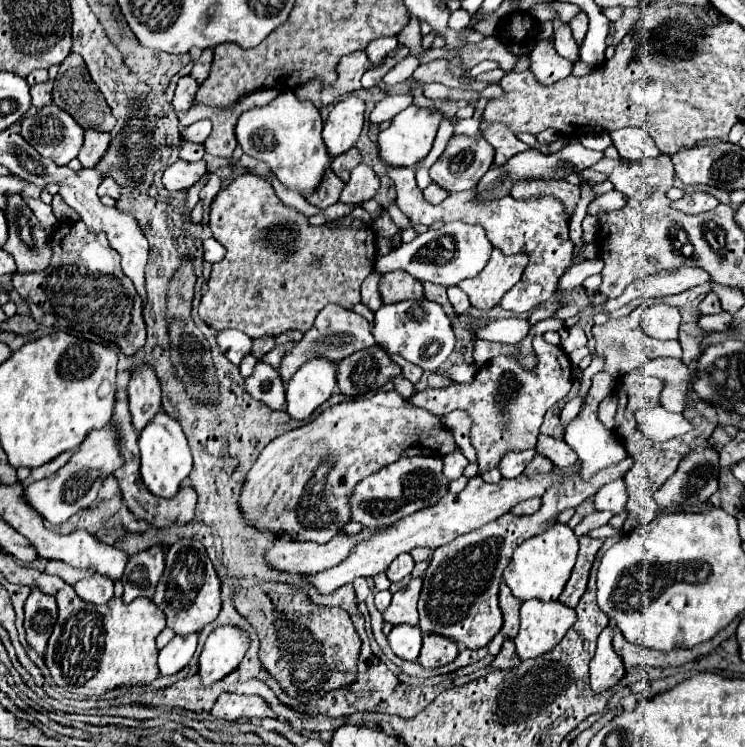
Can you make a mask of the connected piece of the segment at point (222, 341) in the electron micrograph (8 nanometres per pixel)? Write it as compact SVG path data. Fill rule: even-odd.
M222 331L216 337L222 353L234 363L240 365L242 357L248 355L252 351L252 339L248 339L246 335L242 335L240 331Z

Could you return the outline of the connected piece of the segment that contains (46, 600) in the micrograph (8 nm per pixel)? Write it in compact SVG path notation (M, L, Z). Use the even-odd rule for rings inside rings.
M32 589L30 597L24 603L24 629L28 645L38 653L44 655L48 637L52 635L52 627L56 623L58 609L56 599L52 595L44 595L38 589Z

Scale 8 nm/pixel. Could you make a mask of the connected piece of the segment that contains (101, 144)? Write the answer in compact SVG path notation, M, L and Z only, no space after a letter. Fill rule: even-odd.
M86 131L84 135L84 147L82 153L78 155L78 161L82 163L82 167L96 167L100 157L104 157L106 149L110 145L110 135L102 133L102 131Z

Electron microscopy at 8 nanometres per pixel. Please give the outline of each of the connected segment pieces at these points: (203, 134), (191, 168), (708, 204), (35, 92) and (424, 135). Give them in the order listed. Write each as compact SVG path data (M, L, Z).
M200 119L196 123L192 123L190 127L186 127L184 131L180 131L182 141L190 141L190 143L204 143L204 139L210 135L212 131L212 123L208 119Z
M178 159L174 165L170 165L164 171L162 183L168 191L180 191L180 189L192 187L204 173L206 173L206 163L204 161L188 163L188 161Z
M692 193L692 195L684 195L678 201L672 201L674 209L678 209L682 213L688 213L688 215L698 215L698 213L712 211L716 205L718 205L718 201L708 193Z
M46 81L46 83L30 87L34 107L40 109L40 107L44 107L44 105L48 105L52 101L52 85L54 85L54 81Z
M410 105L406 111L398 113L392 119L392 125L388 129L380 131L380 135L378 135L380 159L384 161L384 165L388 165L388 167L412 167L418 161L422 161L432 149L432 143L434 143L434 137L436 137L436 131L438 131L438 125L442 119L444 119L444 115L440 111L432 113L432 111L420 109L416 105Z

